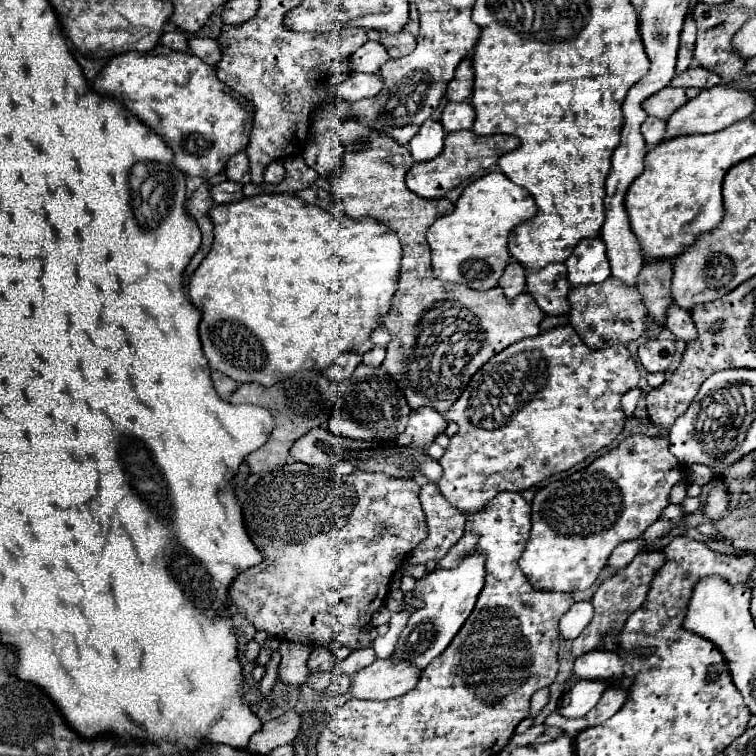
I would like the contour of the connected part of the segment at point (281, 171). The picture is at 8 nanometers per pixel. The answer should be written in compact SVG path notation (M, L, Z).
M281 161L269 163L263 173L263 181L267 181L267 183L279 183L283 177L285 177L285 167Z

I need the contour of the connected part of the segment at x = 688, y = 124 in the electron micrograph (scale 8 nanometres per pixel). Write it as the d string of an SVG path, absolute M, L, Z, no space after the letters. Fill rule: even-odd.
M713 87L713 89L705 89L703 93L699 93L697 97L689 99L685 105L679 107L679 111L675 111L669 119L667 119L667 127L665 127L665 139L673 139L677 135L691 135L691 133L715 133L721 131L745 117L749 117L749 111L753 111L753 99L749 99L751 93L747 91L737 91L737 89L729 89L729 87Z

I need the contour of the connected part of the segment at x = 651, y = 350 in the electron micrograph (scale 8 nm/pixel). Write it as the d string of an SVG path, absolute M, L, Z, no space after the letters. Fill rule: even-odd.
M651 339L643 343L637 351L641 365L653 373L653 371L667 371L673 355L675 355L675 341L665 341L665 339Z

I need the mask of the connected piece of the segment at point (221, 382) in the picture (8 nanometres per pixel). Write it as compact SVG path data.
M213 371L211 373L211 379L213 379L213 385L215 385L215 391L221 399L229 399L231 393L237 389L237 383L233 383L233 379L229 379L227 375L221 375L219 371Z

